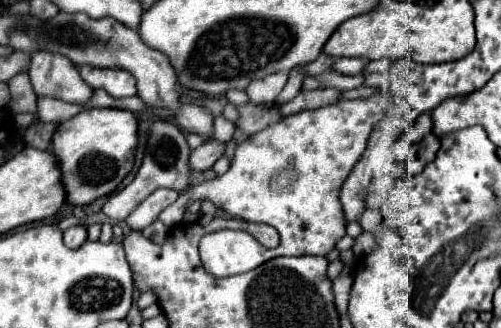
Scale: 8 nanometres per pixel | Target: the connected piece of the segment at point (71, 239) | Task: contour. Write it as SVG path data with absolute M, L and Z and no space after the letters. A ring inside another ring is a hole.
M72 226L64 232L64 244L68 248L80 248L88 240L88 230L86 226Z

